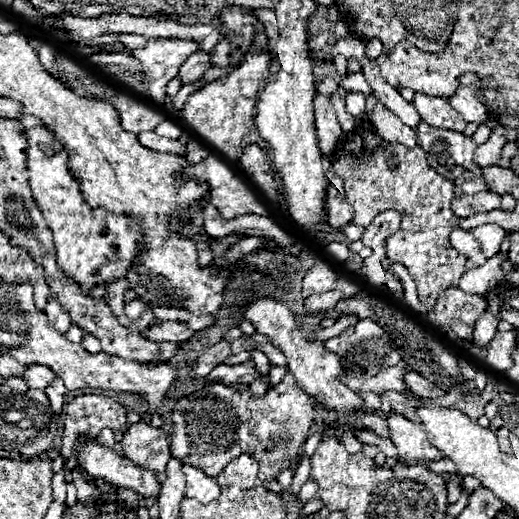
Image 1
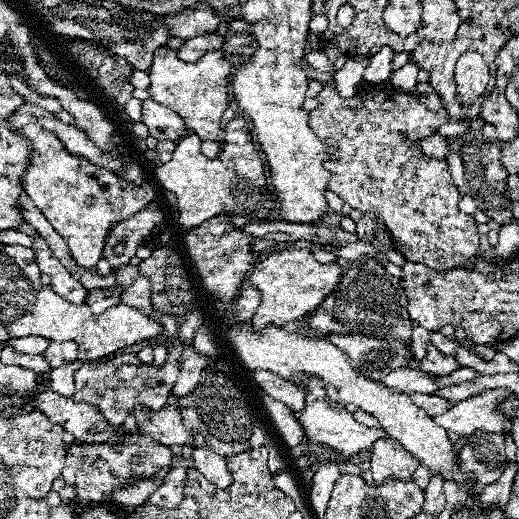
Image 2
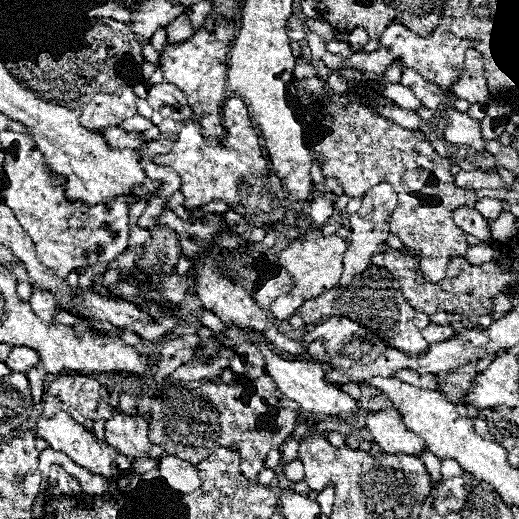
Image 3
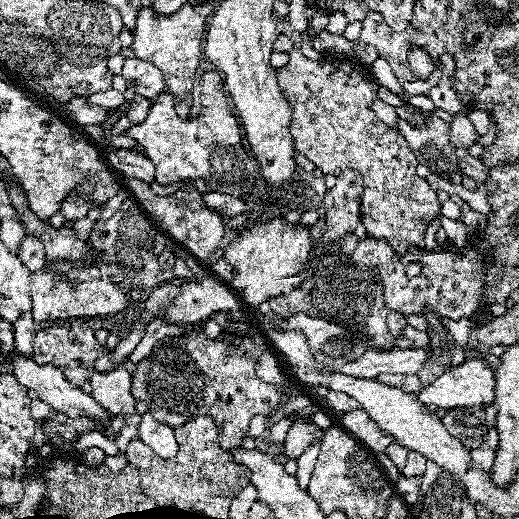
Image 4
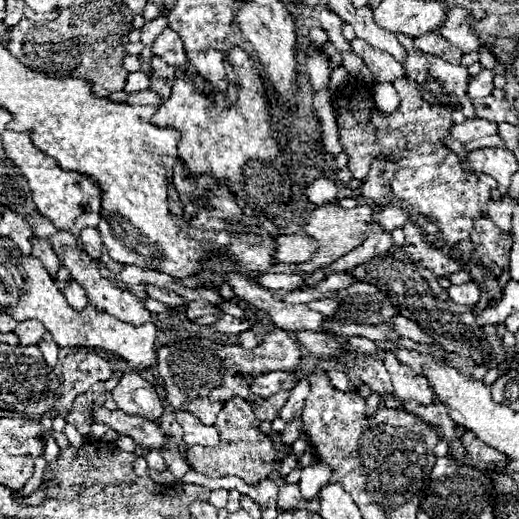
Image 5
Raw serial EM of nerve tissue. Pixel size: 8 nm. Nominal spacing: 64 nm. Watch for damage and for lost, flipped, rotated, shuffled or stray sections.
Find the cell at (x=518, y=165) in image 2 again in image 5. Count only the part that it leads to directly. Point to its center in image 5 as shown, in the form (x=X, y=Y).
(x=481, y=86)

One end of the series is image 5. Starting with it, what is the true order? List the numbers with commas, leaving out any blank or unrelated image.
5, 1, 3, 4, 2

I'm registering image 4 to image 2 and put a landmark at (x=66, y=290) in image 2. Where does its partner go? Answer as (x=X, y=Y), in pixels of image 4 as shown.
(x=10, y=235)

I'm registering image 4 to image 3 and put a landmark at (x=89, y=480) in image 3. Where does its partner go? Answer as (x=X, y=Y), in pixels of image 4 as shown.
(x=76, y=436)

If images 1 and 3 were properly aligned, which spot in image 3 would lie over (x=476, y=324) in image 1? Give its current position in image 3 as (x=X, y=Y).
(x=488, y=300)

